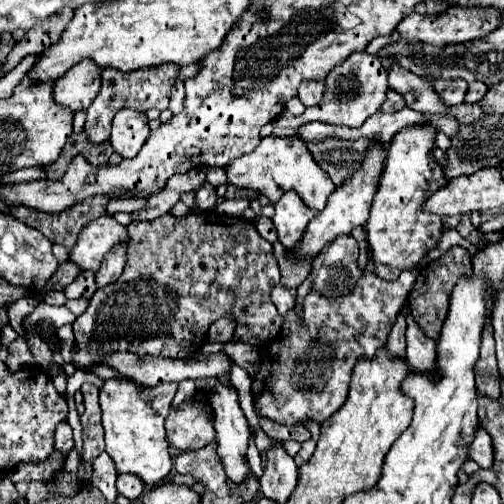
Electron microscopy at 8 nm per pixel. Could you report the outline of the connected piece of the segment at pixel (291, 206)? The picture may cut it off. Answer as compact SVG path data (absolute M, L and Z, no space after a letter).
M286 192L276 202L276 214L274 214L274 226L278 230L278 240L284 244L284 248L294 248L296 242L302 238L302 232L306 230L308 222L318 212L308 208L296 192Z

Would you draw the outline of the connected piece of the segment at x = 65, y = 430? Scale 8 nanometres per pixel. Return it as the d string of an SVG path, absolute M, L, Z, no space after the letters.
M62 420L62 422L56 426L56 442L54 442L54 448L60 450L60 452L66 456L72 446L74 446L72 428L70 428L68 420Z

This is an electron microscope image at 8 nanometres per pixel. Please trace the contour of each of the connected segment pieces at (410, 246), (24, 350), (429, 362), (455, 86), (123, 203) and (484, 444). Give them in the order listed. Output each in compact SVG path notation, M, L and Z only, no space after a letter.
M416 124L396 132L394 140L390 142L386 168L372 202L370 218L364 226L368 244L372 248L374 268L382 280L392 282L402 270L418 268L422 258L428 256L428 252L434 250L442 238L442 218L424 212L424 202L428 196L444 188L444 182L448 182L442 166L434 158L436 134L438 130L432 124Z
M18 336L10 346L8 346L8 360L6 360L6 366L14 372L18 368L24 368L24 366L32 366L34 364L34 354L28 346L28 340L26 336Z
M404 306L402 308L404 316L408 316L408 328L406 328L406 364L412 366L418 372L428 372L432 374L434 360L436 360L436 342L418 328L416 320L412 320L410 310Z
M436 80L434 82L434 90L442 96L444 104L454 106L454 104L462 104L466 90L468 90L468 82L466 80Z
M110 200L106 206L106 214L114 216L116 212L136 212L144 206L146 200Z
M482 428L476 430L476 438L470 444L470 458L474 462L480 464L480 468L492 468L494 464L494 448L492 448L492 440L488 436L488 432L484 432Z

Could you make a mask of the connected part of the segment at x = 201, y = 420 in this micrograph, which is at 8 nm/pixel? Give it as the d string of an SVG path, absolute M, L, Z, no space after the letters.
M186 400L176 412L172 410L166 418L168 442L178 450L198 450L210 444L216 436L210 412L204 410L204 402Z

